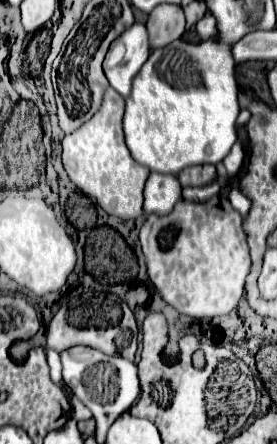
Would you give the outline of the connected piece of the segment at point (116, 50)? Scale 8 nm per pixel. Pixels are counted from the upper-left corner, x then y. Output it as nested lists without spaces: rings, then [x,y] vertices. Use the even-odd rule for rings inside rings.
[[[135,23],[133,27],[125,29],[125,33],[111,45],[113,47],[109,47],[103,63],[105,75],[115,91],[119,91],[123,97],[129,97],[131,81],[151,53],[145,25]]]

